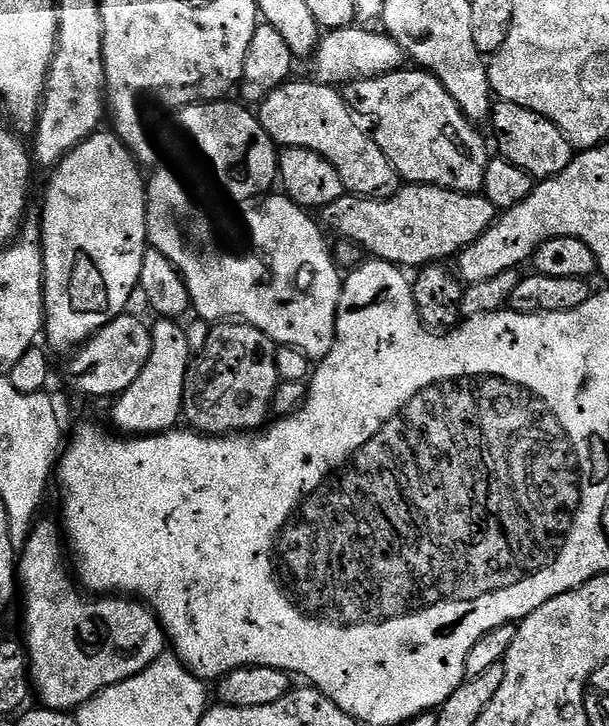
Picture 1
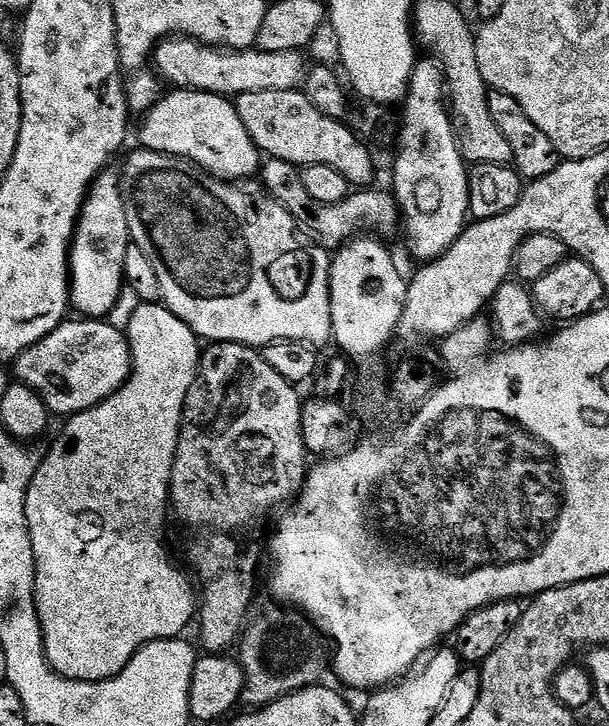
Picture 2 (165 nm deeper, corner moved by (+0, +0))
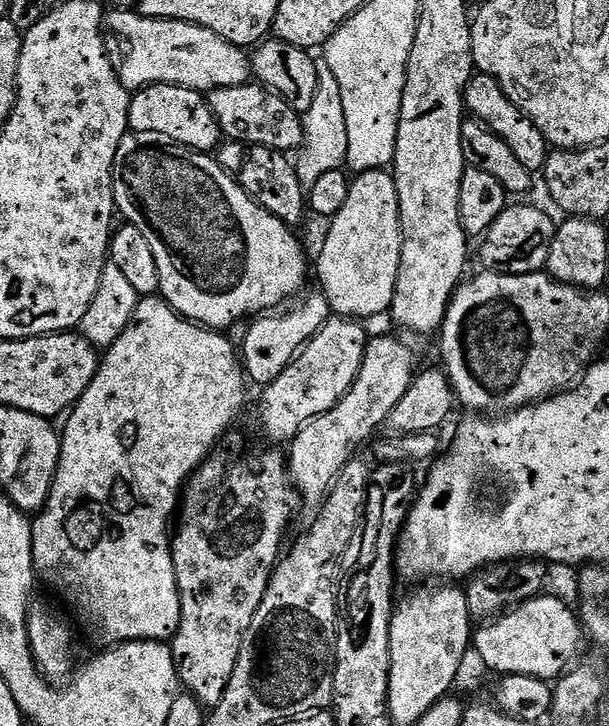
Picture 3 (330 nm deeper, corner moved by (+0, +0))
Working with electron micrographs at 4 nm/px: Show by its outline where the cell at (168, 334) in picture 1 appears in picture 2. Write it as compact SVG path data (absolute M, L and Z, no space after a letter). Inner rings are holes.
M141 302L141 304L140 304L140 305L139 305L139 306L138 306L138 310L134 310L134 318L130 318L130 322L129 322L129 323L128 323L128 326L127 326L127 329L126 329L126 335L127 335L127 338L128 338L128 345L129 345L129 346L130 346L130 350L131 350L131 351L132 351L132 372L131 372L131 374L130 374L130 375L128 375L128 380L127 380L127 381L126 381L126 382L125 382L125 384L124 384L124 385L122 385L122 386L121 386L121 388L119 388L119 390L118 390L118 391L117 391L117 392L115 392L115 393L114 393L114 394L113 394L113 395L112 395L112 396L111 396L111 397L110 397L110 398L106 398L106 399L105 399L105 400L104 400L104 401L102 401L102 403L101 403L101 404L99 404L99 405L98 405L98 406L94 406L94 407L93 407L93 408L91 408L91 409L90 409L90 410L86 410L86 411L85 411L85 412L77 412L77 413L76 413L76 415L75 415L75 416L73 416L73 417L71 417L71 419L69 419L69 420L68 420L68 421L67 421L67 423L65 423L65 424L68 424L68 425L66 425L66 426L65 426L65 428L64 428L64 429L62 429L62 430L61 430L61 432L60 432L60 437L58 437L58 438L57 438L57 440L56 440L56 441L54 441L54 442L53 442L53 444L52 444L52 449L50 449L50 450L49 450L49 452L48 452L48 453L47 453L47 452L46 452L46 451L45 451L45 452L44 452L44 453L43 453L43 456L42 456L42 459L41 459L41 461L40 461L40 465L39 465L39 466L38 466L38 470L37 470L37 471L36 471L36 473L35 473L35 474L34 474L34 478L33 478L33 479L32 479L32 481L31 481L31 482L30 482L30 486L29 486L29 487L28 487L28 493L27 493L27 494L26 494L26 522L27 522L27 523L28 523L28 525L29 525L29 526L30 526L30 542L34 542L34 562L35 562L35 563L36 563L36 581L35 581L35 582L34 582L34 590L35 590L35 591L36 591L36 613L37 613L37 614L38 614L38 622L39 622L39 623L40 623L40 629L41 629L41 630L42 630L42 638L43 638L43 639L44 639L44 649L45 649L45 650L46 650L46 658L47 658L47 659L48 659L48 661L49 661L49 662L50 662L50 666L51 666L51 667L52 667L52 668L53 668L53 669L54 669L54 671L56 671L56 673L57 673L57 674L58 674L58 675L60 675L60 676L65 676L65 677L66 677L66 679L68 679L68 680L77 680L77 681L78 681L78 682L102 682L102 681L103 681L103 680L113 680L113 678L115 678L115 677L116 677L116 676L117 676L117 674L119 674L119 673L120 673L120 672L121 672L121 671L122 671L122 670L126 670L126 666L127 666L127 665L128 665L128 663L129 663L129 662L130 662L130 658L134 658L134 654L135 654L135 653L136 653L136 651L138 651L138 649L140 649L140 648L145 648L145 646L147 646L147 644L149 644L149 643L150 643L150 642L158 642L158 641L159 641L159 640L175 640L175 639L177 639L177 637L179 637L179 636L180 636L180 635L181 635L181 634L184 634L184 633L187 633L187 632L184 632L184 631L186 631L186 630L187 630L187 628L188 628L188 623L190 623L190 622L191 622L191 620L192 620L192 623L193 623L193 620L194 620L194 617L195 617L195 616L196 616L196 615L197 615L197 612L198 612L198 596L197 596L197 593L196 593L196 592L195 592L195 591L194 591L194 584L193 584L193 592L192 592L192 584L191 584L191 582L190 582L190 581L188 581L188 576L187 576L187 574L186 574L186 573L184 573L184 572L183 572L183 570L182 570L182 569L180 569L180 568L179 568L179 566L178 566L178 565L176 565L176 564L175 564L175 562L174 562L174 561L172 561L172 556L171 556L171 554L170 554L170 553L168 553L168 548L167 548L167 546L166 546L166 545L164 545L164 527L166 527L166 526L167 526L167 524L168 524L168 516L169 516L169 520L170 520L170 485L171 485L171 483L172 483L172 467L173 467L173 466L174 466L174 462L175 462L175 461L176 461L176 447L177 447L177 446L178 446L178 438L179 438L179 437L180 437L180 423L181 423L181 422L182 422L182 418L183 418L183 417L184 417L184 403L185 403L185 402L186 402L186 394L187 394L187 393L188 393L188 391L189 391L189 390L190 390L190 386L191 386L191 385L192 385L192 383L194 383L194 382L195 382L195 381L196 381L196 372L197 372L197 371L198 371L198 369L199 369L199 368L200 368L200 357L201 357L201 355L202 355L202 344L201 344L201 341L200 341L200 340L199 340L199 339L198 339L198 337L197 337L197 335L196 335L196 333L195 333L195 332L193 332L193 330L192 330L192 328L191 328L191 327L190 327L190 326L186 326L186 322L182 322L182 321L181 321L181 320L180 320L180 319L179 319L179 318L177 318L177 317L176 317L176 315L174 315L174 314L173 314L173 312L171 312L171 311L170 311L170 310L169 310L169 309L168 309L168 308L165 308L165 307L164 307L164 305L163 305L163 303L160 303L160 302Z

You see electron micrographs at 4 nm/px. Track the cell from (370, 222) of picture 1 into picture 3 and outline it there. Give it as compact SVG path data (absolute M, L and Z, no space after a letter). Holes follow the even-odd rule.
M224 142L218 149L218 159L224 169L240 183L242 190L246 190L250 198L257 200L282 223L297 226L296 224L303 222L304 212L306 213L306 193L299 184L295 163L285 153L257 144Z

